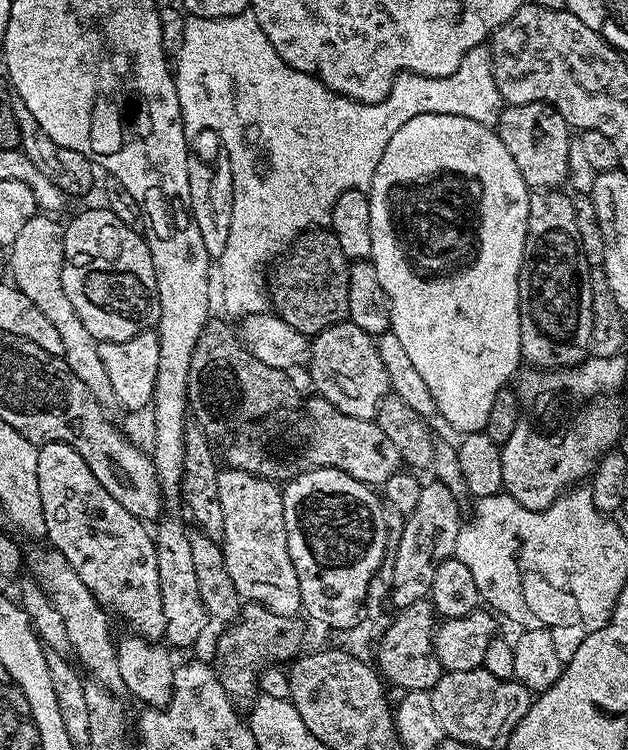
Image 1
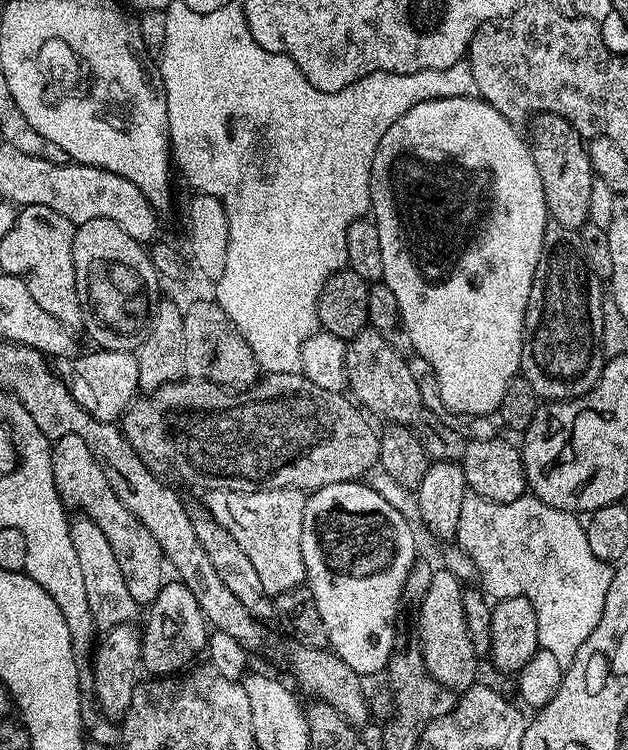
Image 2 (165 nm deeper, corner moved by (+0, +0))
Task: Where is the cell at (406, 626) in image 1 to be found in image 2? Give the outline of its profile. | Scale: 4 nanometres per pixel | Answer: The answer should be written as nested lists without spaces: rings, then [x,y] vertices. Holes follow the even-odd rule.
[[[437,567],[424,597],[420,600],[420,648],[418,655],[424,661],[424,671],[429,672],[449,692],[465,692],[477,683],[476,663],[478,657],[474,642],[466,630],[466,613],[462,611],[462,594],[465,585],[450,570]]]

